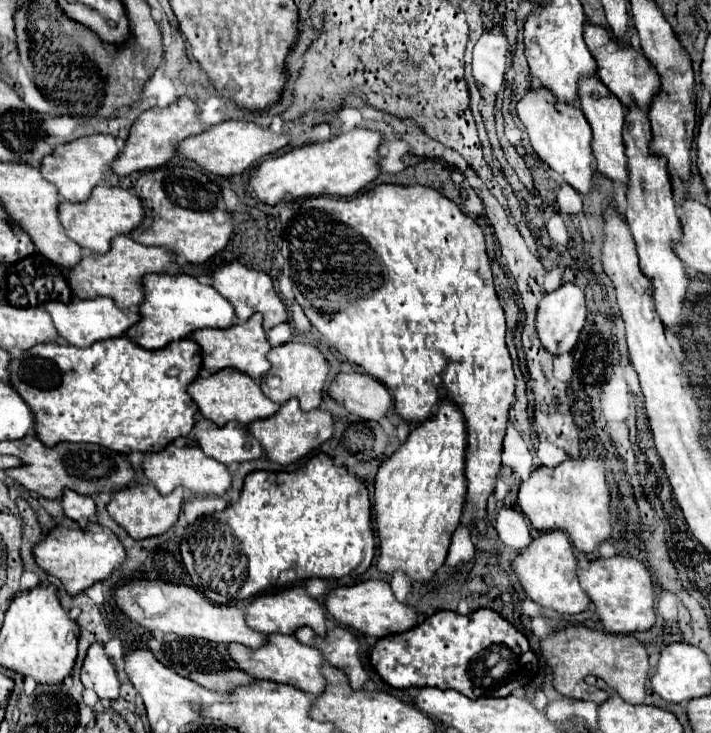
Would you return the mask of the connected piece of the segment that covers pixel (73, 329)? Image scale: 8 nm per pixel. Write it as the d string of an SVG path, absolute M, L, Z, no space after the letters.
M94 297L86 301L76 301L76 303L46 303L44 309L50 313L58 335L74 347L90 347L100 339L124 335L126 327L132 327L136 321L140 321L140 315L136 309L118 309L114 301L106 297Z

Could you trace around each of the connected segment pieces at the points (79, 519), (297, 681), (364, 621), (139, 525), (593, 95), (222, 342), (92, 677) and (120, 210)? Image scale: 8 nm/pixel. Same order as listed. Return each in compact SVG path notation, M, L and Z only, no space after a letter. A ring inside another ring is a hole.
M64 489L62 509L64 509L64 515L68 519L74 519L80 525L88 525L88 519L96 513L96 505L94 505L92 497L74 493L70 489Z
M268 635L268 641L256 651L248 649L244 645L238 645L238 643L230 643L228 653L230 653L232 661L238 665L238 669L248 673L254 679L268 679L274 683L294 685L296 689L300 689L304 693L312 693L312 695L320 695L326 685L326 681L320 673L320 667L324 663L322 653L318 653L318 649L298 643L294 635Z
M360 581L350 587L336 587L326 595L324 601L328 613L342 625L352 627L362 635L386 637L390 633L404 633L418 623L418 615L412 607L396 601L386 581Z
M140 481L140 483L132 483L126 489L120 489L112 495L112 501L108 503L108 513L110 517L126 529L126 533L134 539L146 539L146 537L154 537L154 535L162 535L166 533L178 519L180 509L182 509L182 501L184 501L184 491L182 489L174 489L168 495L160 495L156 493L154 485Z
M580 77L578 81L578 103L584 111L590 127L592 127L592 153L598 161L598 171L604 173L608 179L618 179L622 183L628 181L626 169L626 155L624 155L624 141L622 141L622 127L624 127L624 105L620 99L602 85L602 81L592 77Z
M254 313L246 323L232 325L228 329L198 329L190 335L202 353L202 371L216 373L220 369L236 369L256 381L260 381L268 371L270 363L266 361L266 353L270 351L270 343L266 341L266 331L262 329L262 315Z
M94 643L88 649L80 671L80 679L82 679L82 685L88 689L94 689L102 701L112 701L112 699L118 699L120 695L120 681L100 643Z
M98 185L92 189L88 201L82 201L82 203L62 201L58 205L58 217L66 229L66 235L78 245L82 245L82 249L92 253L106 253L106 249L110 249L110 241L116 235L128 235L132 229L140 225L144 217L144 209L132 191Z

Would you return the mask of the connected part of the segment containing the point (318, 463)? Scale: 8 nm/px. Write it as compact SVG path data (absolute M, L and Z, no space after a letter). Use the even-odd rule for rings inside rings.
M318 453L314 457L310 457L302 467L294 469L294 471L254 471L246 477L244 481L244 489L242 495L236 503L228 505L224 511L216 511L216 513L208 513L204 517L200 517L196 523L188 525L182 541L180 541L180 555L182 561L188 569L188 575L194 583L194 587L204 593L212 603L220 603L220 605L236 605L236 601L246 601L250 597L256 597L258 593L266 593L266 591L274 591L274 589L284 589L286 585L294 585L294 583L302 583L310 577L332 577L332 579L340 579L348 573L352 573L354 569L358 569L362 565L362 573L370 567L370 563L374 560L374 530L372 527L371 502L362 479L358 479L354 473L350 473L346 467L336 465L332 461L332 457Z

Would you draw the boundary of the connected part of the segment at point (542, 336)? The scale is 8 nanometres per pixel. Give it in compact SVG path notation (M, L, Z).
M566 283L540 301L540 307L536 313L536 333L548 353L562 355L562 353L568 353L574 349L574 345L578 341L578 333L584 327L584 321L586 321L584 291L574 283Z

